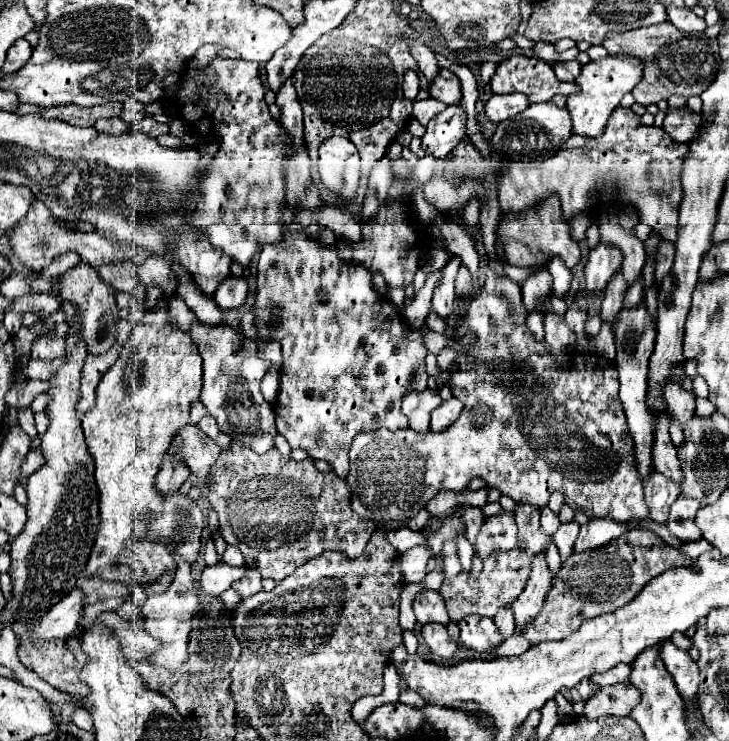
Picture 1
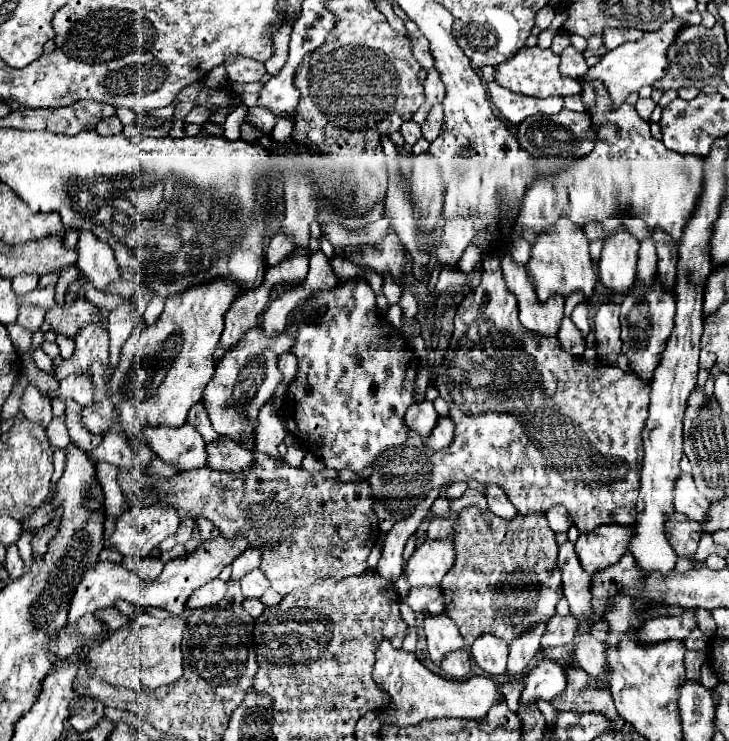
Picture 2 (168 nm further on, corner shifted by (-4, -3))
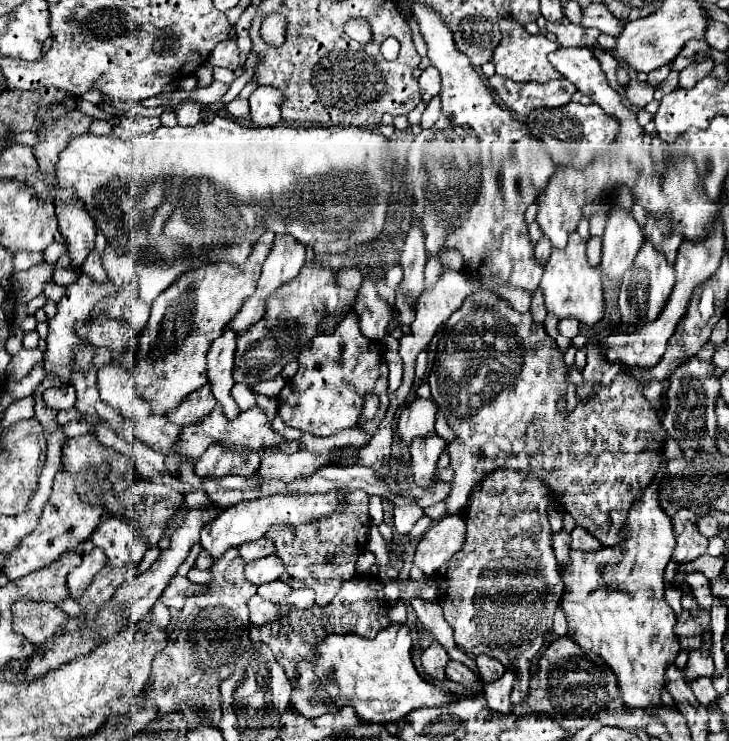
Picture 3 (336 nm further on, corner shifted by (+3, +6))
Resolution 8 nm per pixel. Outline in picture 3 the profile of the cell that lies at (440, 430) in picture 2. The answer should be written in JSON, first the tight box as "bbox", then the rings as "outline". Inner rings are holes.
{"bbox":[411,435,445,489],"outline":[[[437,435],[427,437],[427,439],[417,439],[411,445],[411,473],[413,481],[421,489],[429,489],[437,479],[435,479],[435,469],[439,455],[445,449],[445,441]]]}

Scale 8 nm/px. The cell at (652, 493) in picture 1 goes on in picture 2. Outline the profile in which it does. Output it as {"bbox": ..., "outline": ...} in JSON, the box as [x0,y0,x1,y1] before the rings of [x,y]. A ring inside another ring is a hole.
{"bbox":[666,516,700,558],"outline":[[[672,516],[666,522],[666,536],[668,536],[668,542],[672,544],[672,548],[676,550],[676,554],[684,556],[684,558],[688,558],[690,554],[696,552],[696,546],[698,546],[698,540],[700,540],[698,524],[696,524],[696,530],[694,530],[692,520],[676,522]]]}

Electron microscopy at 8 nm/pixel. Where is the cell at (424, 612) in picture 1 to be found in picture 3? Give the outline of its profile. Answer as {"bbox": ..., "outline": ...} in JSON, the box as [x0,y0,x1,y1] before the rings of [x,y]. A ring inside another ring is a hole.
{"bbox":[421,643,449,681],"outline":[[[441,643],[431,645],[431,647],[423,653],[423,657],[421,657],[421,665],[423,665],[425,673],[427,673],[431,679],[435,679],[435,681],[445,681],[445,679],[447,679],[447,675],[445,675],[447,663],[449,663],[449,655],[447,655],[447,651],[443,649]]]}

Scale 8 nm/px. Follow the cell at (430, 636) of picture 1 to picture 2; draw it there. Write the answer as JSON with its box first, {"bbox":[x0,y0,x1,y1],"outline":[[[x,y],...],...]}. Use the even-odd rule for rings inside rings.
{"bbox":[440,650,472,678],"outline":[[[454,650],[442,658],[440,668],[444,670],[444,674],[448,678],[468,678],[470,668],[472,668],[470,654],[462,652],[462,650]]]}

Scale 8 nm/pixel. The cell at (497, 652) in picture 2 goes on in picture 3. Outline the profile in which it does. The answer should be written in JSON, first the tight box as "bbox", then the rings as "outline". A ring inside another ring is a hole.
{"bbox":[475,655,505,683],"outline":[[[479,655],[475,661],[477,661],[477,671],[479,671],[479,677],[481,677],[483,683],[497,681],[505,673],[505,667],[499,661],[495,661],[493,657],[489,657],[489,655]]]}

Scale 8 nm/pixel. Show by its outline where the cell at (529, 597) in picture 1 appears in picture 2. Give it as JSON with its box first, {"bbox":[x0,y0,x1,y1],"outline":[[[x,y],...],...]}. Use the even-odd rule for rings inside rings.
{"bbox":[508,622,546,674],"outline":[[[534,622],[530,630],[526,630],[522,636],[518,636],[510,644],[510,658],[508,658],[508,672],[510,674],[522,674],[528,666],[528,662],[536,656],[540,650],[540,638],[546,630],[546,622]]]}

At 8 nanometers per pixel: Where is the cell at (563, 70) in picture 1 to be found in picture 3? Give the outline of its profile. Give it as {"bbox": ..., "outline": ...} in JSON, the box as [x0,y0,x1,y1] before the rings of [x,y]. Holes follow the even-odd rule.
{"bbox":[547,25,599,47],"outline":[[[547,25],[547,31],[557,35],[557,43],[562,47],[583,47],[595,43],[599,37],[599,29],[585,29],[582,25]]]}

